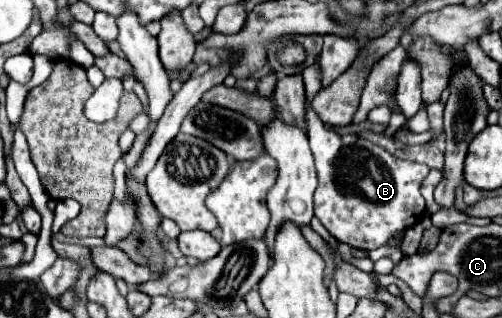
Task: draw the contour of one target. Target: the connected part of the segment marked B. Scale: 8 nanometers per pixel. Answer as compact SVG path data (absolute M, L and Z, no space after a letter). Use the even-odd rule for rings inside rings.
M319 55L311 67L303 69L303 81L307 93L305 129L319 177L319 185L315 189L317 219L337 241L363 251L377 249L395 233L417 225L425 211L421 183L427 177L429 167L423 163L397 159L359 135L337 135L333 129L325 127L315 109L311 109L313 97L323 89Z

